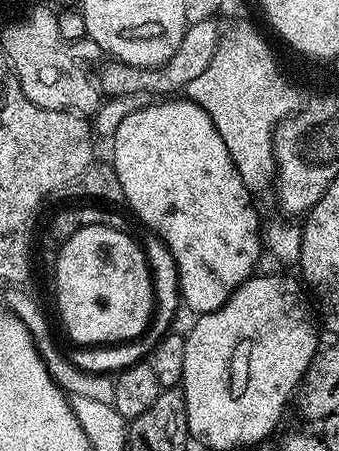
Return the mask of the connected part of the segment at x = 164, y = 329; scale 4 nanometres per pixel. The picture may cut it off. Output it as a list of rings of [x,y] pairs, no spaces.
[[[153,234],[147,235],[147,237],[146,240],[143,239],[142,245],[146,256],[146,264],[149,266],[153,282],[155,308],[152,323],[137,341],[127,341],[118,345],[80,346],[73,349],[74,352],[70,354],[70,359],[83,372],[112,374],[122,371],[129,365],[139,363],[153,351],[158,341],[169,332],[173,325],[171,322],[182,304],[181,292],[179,290],[179,270],[166,244]]]

